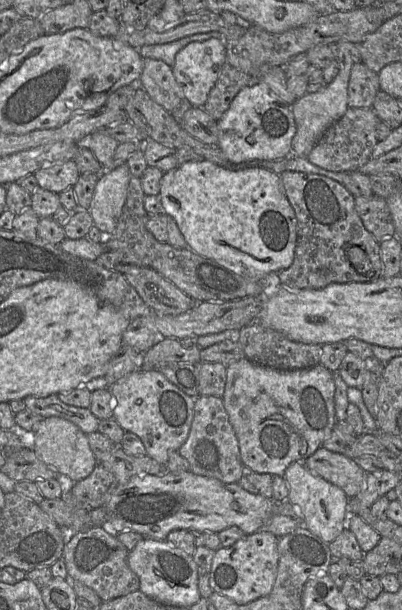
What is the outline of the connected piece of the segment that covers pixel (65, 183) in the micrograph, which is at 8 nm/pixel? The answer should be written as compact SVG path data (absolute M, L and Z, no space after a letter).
M68 160L41 168L33 175L40 188L59 194L72 188L80 173L74 160Z

